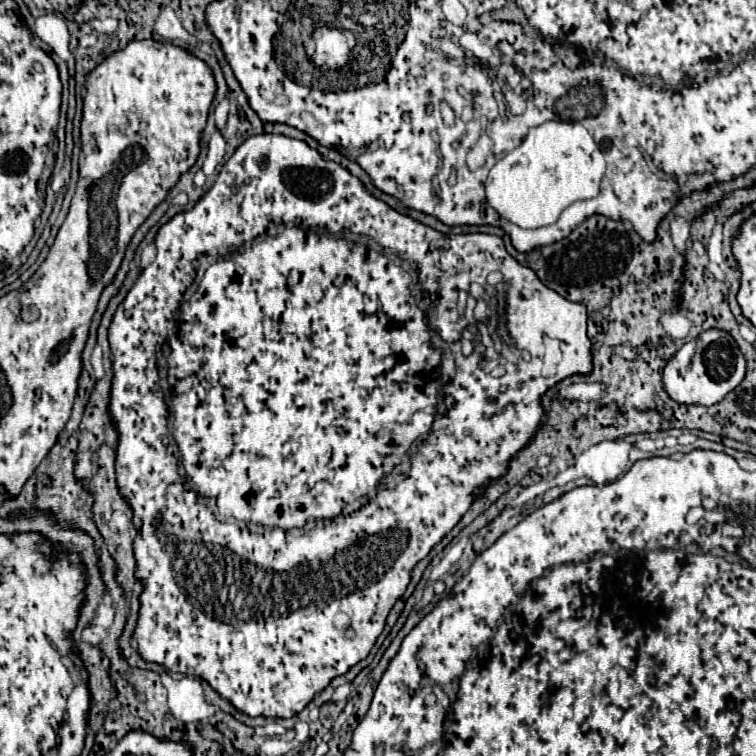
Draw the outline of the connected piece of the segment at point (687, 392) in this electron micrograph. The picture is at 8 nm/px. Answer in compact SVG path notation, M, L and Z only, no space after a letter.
M708 329L682 349L664 367L666 393L684 405L714 405L734 391L746 375L746 359L734 337L722 329Z

